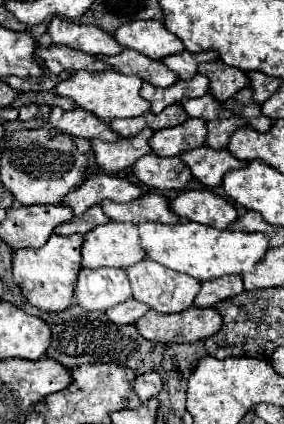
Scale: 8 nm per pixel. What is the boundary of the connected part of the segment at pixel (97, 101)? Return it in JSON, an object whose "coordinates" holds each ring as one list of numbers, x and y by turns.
{"coordinates":[[78,71,70,79,58,83,56,93,74,99,78,107,94,113,102,121,112,121,118,117,140,117,142,113,150,111,150,103,140,97,140,87,142,79,134,75,122,75,118,71,102,71,102,73]]}

